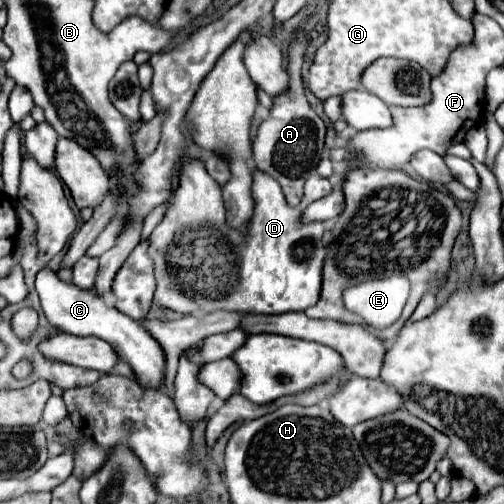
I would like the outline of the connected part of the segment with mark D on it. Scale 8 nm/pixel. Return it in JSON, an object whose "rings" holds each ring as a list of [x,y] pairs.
{"rings":[[[187,160],[181,176],[179,176],[179,188],[173,194],[173,202],[163,218],[163,222],[153,230],[151,234],[151,248],[149,256],[155,262],[155,278],[157,278],[157,290],[153,302],[159,306],[171,308],[171,298],[167,296],[167,290],[179,290],[179,300],[183,298],[183,308],[177,308],[179,312],[189,312],[193,306],[189,302],[199,300],[199,308],[203,312],[215,312],[215,310],[237,310],[243,314],[285,314],[285,312],[305,312],[309,306],[313,306],[319,300],[321,292],[321,268],[325,260],[325,246],[321,242],[323,238],[323,224],[301,224],[301,212],[305,206],[309,206],[313,200],[323,198],[333,190],[333,184],[329,178],[321,178],[319,174],[311,174],[305,182],[305,194],[299,206],[291,208],[287,206],[281,186],[271,176],[263,174],[261,170],[255,170],[253,176],[253,196],[255,196],[255,216],[251,224],[251,236],[241,236],[237,230],[229,230],[225,220],[225,206],[221,198],[221,186],[207,174],[201,160]]]}

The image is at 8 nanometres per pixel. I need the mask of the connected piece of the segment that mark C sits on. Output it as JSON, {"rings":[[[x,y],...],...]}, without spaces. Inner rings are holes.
{"rings":[[[47,266],[39,270],[35,278],[35,288],[39,292],[41,308],[47,316],[47,320],[75,336],[95,336],[105,342],[109,342],[119,358],[127,362],[135,374],[141,386],[145,388],[159,388],[163,384],[165,376],[165,354],[159,346],[159,342],[133,318],[121,314],[117,308],[107,306],[105,300],[99,294],[93,294],[93,290],[81,290],[69,282],[63,282],[57,272],[49,270]]]}

